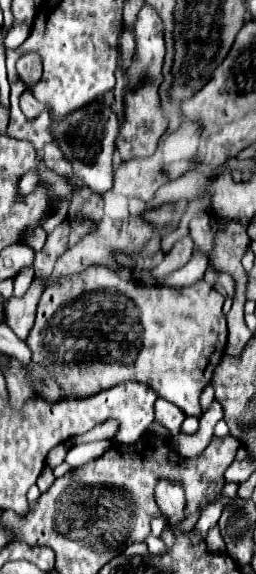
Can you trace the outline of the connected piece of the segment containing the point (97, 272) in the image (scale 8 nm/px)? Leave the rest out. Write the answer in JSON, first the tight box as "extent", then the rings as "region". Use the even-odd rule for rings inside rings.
{"extent":[24,267,228,417],"region":[[[90,267],[80,275],[62,277],[44,289],[38,301],[34,327],[26,339],[32,359],[24,369],[34,393],[50,405],[60,397],[92,397],[94,393],[110,389],[122,381],[142,381],[154,389],[158,397],[178,405],[186,415],[200,417],[200,393],[212,381],[212,373],[218,367],[218,361],[222,361],[228,343],[228,325],[222,305],[224,297],[208,287],[206,281],[198,281],[178,293],[166,285],[122,279],[106,267]]]}

